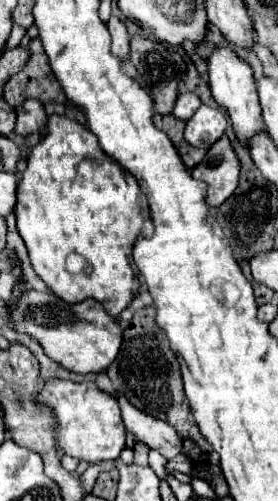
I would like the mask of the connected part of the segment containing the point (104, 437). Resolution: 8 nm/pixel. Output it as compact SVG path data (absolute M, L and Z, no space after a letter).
M52 378L34 396L34 402L52 410L56 418L56 442L64 454L96 464L100 460L116 460L124 450L124 424L120 418L118 400L112 394L102 392L94 382Z

